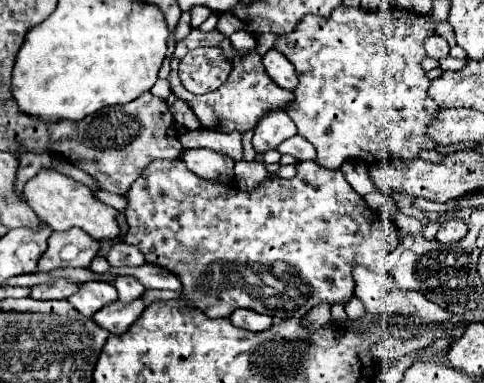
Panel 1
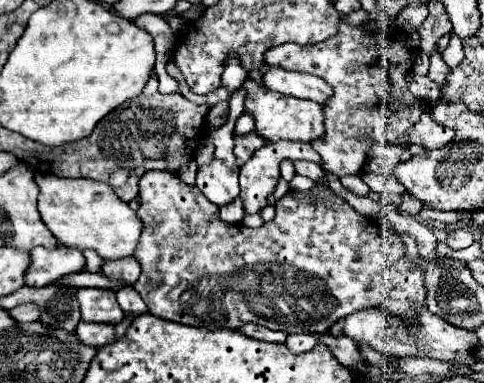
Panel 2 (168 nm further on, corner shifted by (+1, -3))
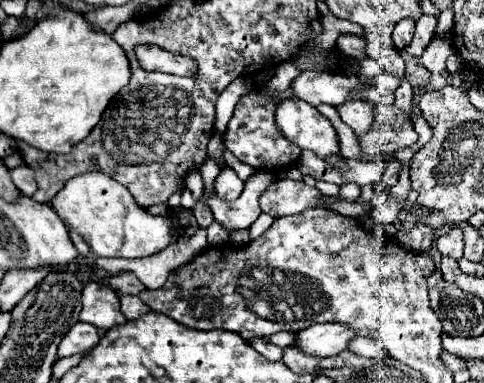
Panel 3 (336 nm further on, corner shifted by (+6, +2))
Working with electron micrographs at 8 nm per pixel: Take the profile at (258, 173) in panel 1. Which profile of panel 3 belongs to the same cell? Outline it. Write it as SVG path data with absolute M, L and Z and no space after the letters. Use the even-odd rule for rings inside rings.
M203 228L197 230L195 236L179 238L175 244L167 246L163 252L153 254L149 258L139 260L121 260L121 258L95 258L97 268L105 268L109 274L117 274L119 270L131 270L147 288L161 288L169 276L169 272L187 264L193 256L201 254L207 248L207 232Z

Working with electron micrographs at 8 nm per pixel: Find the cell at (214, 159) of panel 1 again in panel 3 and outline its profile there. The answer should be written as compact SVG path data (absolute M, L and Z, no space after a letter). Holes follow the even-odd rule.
M223 168L215 180L215 194L221 200L235 200L237 196L241 196L243 188L243 180L239 180L239 176L231 168Z

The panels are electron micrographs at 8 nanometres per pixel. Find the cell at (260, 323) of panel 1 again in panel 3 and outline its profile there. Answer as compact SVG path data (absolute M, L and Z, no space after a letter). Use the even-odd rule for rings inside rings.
M255 338L255 340L251 342L251 346L253 346L261 356L265 356L265 358L271 360L271 362L277 362L277 360L283 358L283 348L275 346L275 344L267 344L265 338Z

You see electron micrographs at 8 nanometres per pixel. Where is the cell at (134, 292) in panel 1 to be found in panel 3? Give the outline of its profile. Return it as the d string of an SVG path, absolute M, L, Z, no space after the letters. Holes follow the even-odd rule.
M123 294L123 296L121 296L121 312L127 316L127 320L135 320L135 318L147 314L149 308L145 308L145 304L141 304L139 296Z

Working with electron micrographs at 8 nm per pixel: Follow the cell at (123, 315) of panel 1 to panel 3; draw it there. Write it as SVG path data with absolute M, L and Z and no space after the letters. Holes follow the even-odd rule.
M77 322L67 336L59 344L59 358L73 356L73 354L85 354L99 342L99 330L93 324Z

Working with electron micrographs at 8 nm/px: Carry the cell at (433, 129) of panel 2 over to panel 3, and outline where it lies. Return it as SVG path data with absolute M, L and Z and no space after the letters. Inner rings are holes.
M375 106L373 126L365 136L359 136L361 162L381 162L381 156L391 156L401 148L417 142L413 124L397 106Z

